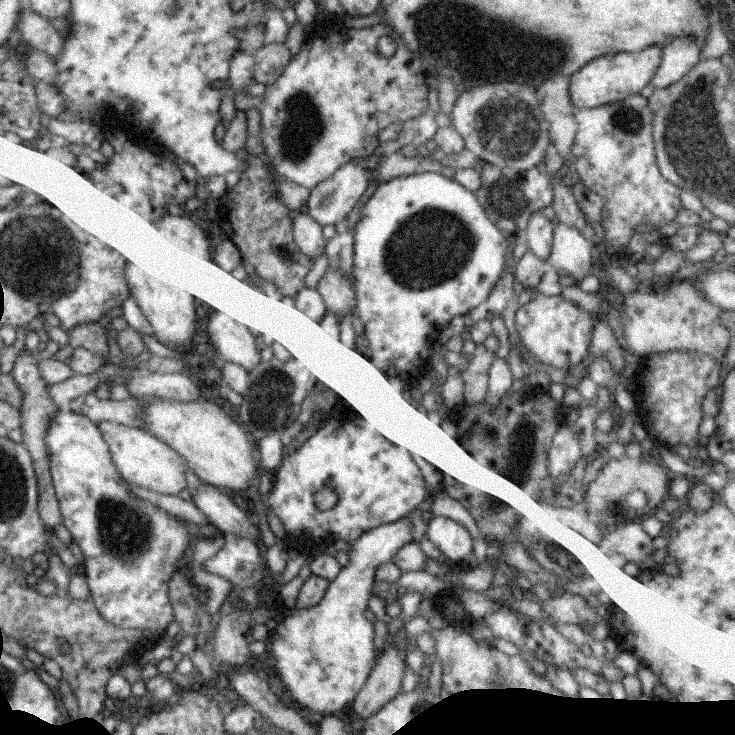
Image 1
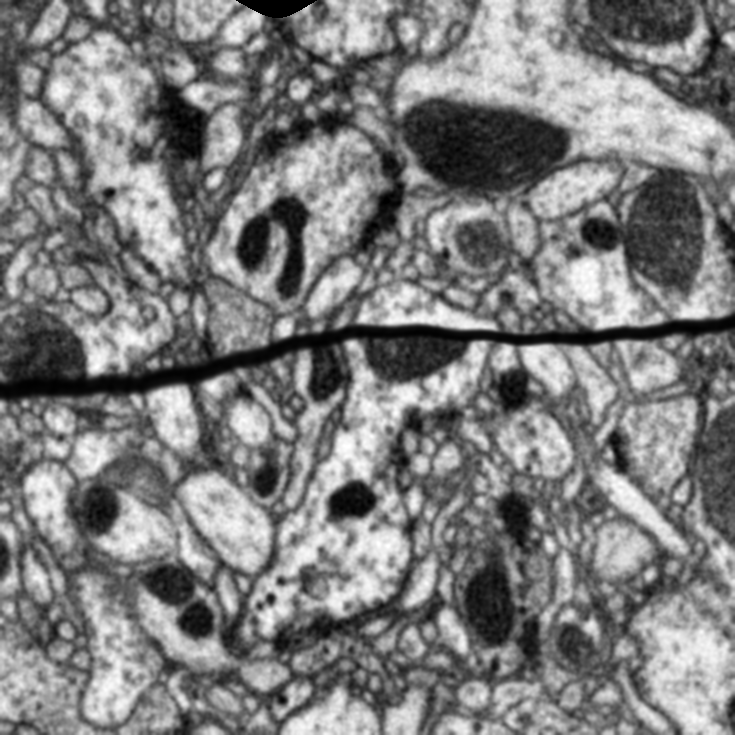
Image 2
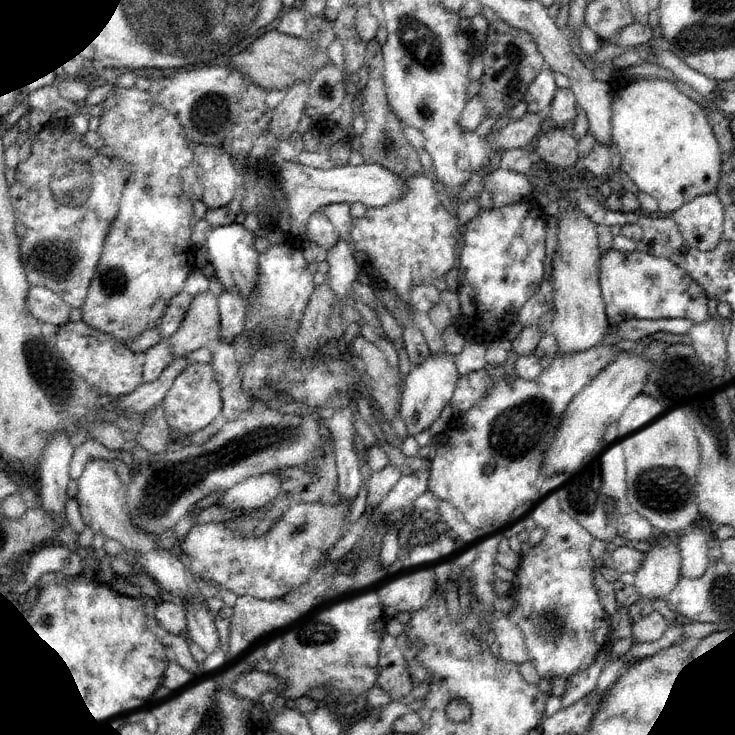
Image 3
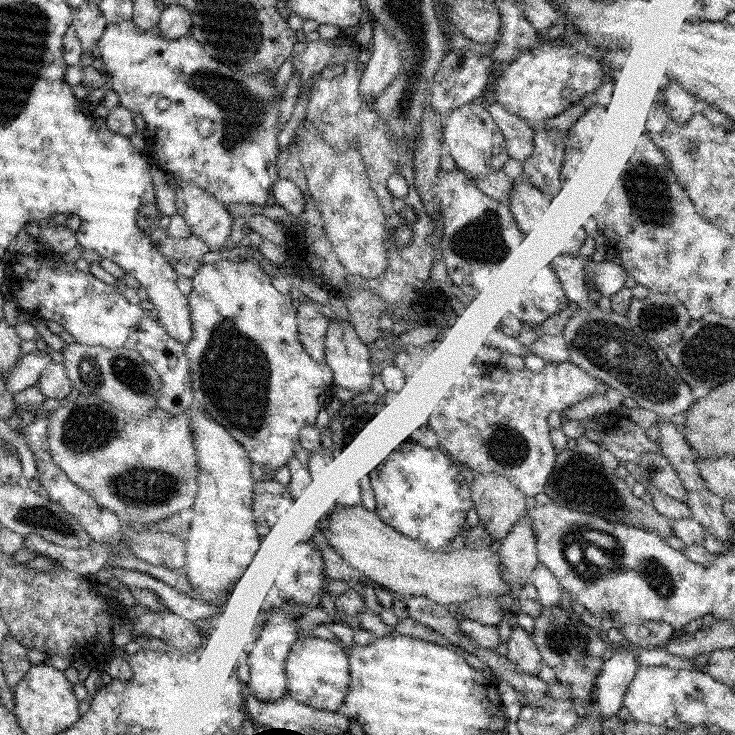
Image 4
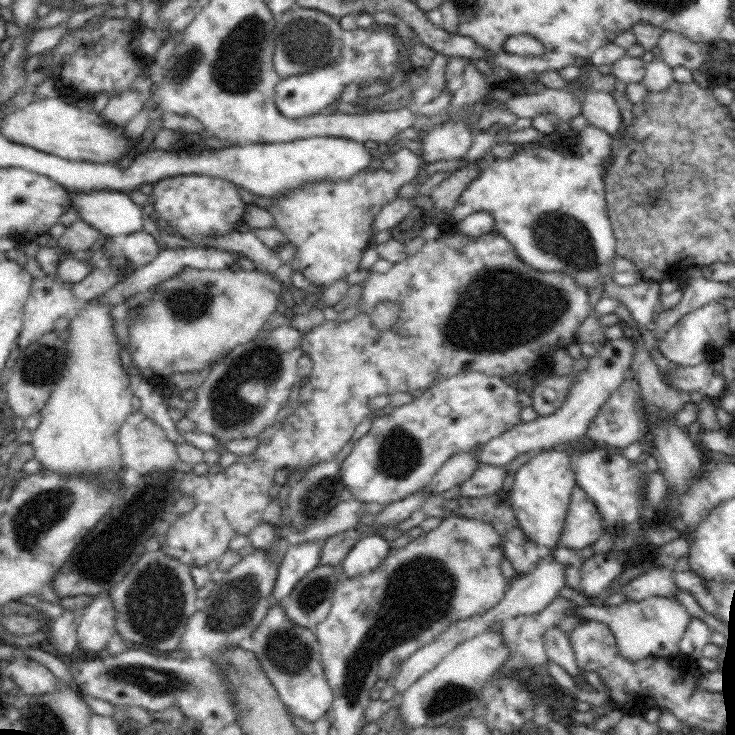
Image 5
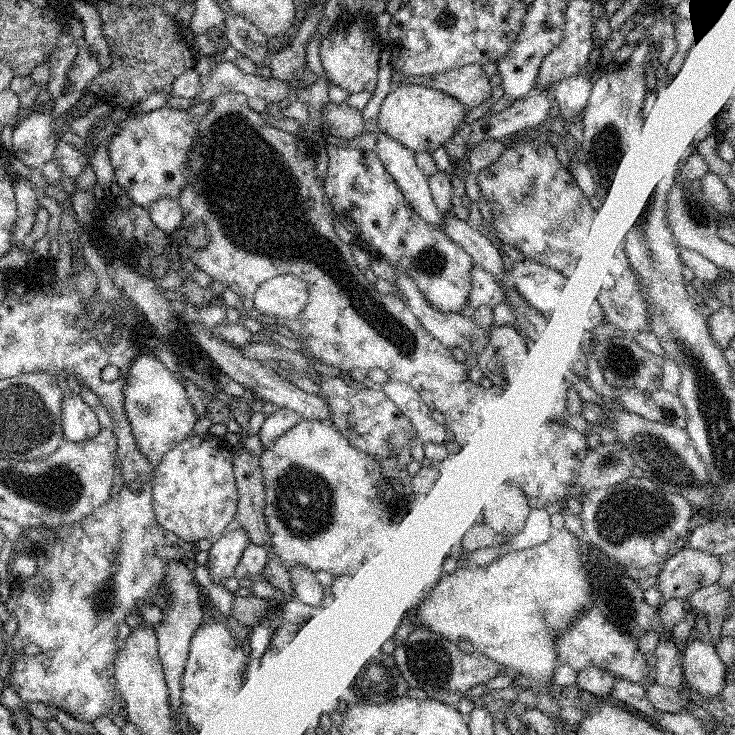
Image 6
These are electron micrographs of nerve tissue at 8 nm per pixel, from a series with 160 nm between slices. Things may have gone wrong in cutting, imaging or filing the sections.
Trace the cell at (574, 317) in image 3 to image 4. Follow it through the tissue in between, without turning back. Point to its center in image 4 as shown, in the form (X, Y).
(404, 568)

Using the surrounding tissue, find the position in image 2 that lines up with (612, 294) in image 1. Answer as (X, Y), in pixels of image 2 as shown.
(582, 378)

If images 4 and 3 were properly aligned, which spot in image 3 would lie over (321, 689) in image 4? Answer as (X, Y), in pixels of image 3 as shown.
(715, 198)

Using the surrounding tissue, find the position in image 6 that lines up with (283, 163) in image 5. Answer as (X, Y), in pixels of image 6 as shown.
(144, 424)

